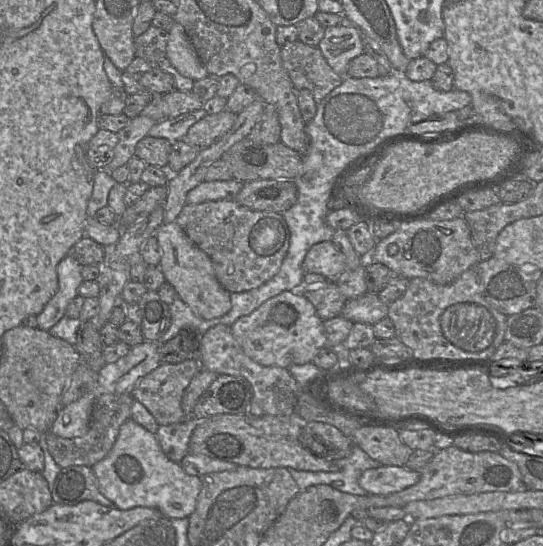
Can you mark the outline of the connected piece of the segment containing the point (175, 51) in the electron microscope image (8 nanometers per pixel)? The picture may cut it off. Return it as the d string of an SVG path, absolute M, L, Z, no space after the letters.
M174 22L169 30L167 58L176 70L184 77L194 81L209 76L201 63L184 27Z

